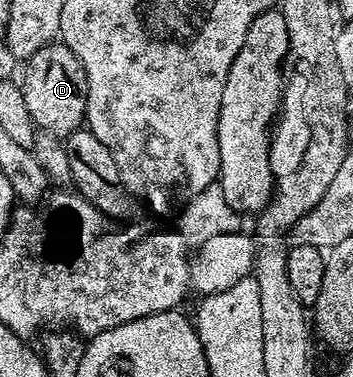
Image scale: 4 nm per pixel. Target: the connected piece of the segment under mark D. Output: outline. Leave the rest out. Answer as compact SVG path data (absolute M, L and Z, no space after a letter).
M53 41L31 55L25 67L22 86L37 128L61 137L81 130L86 123L86 73L75 53L64 42Z

